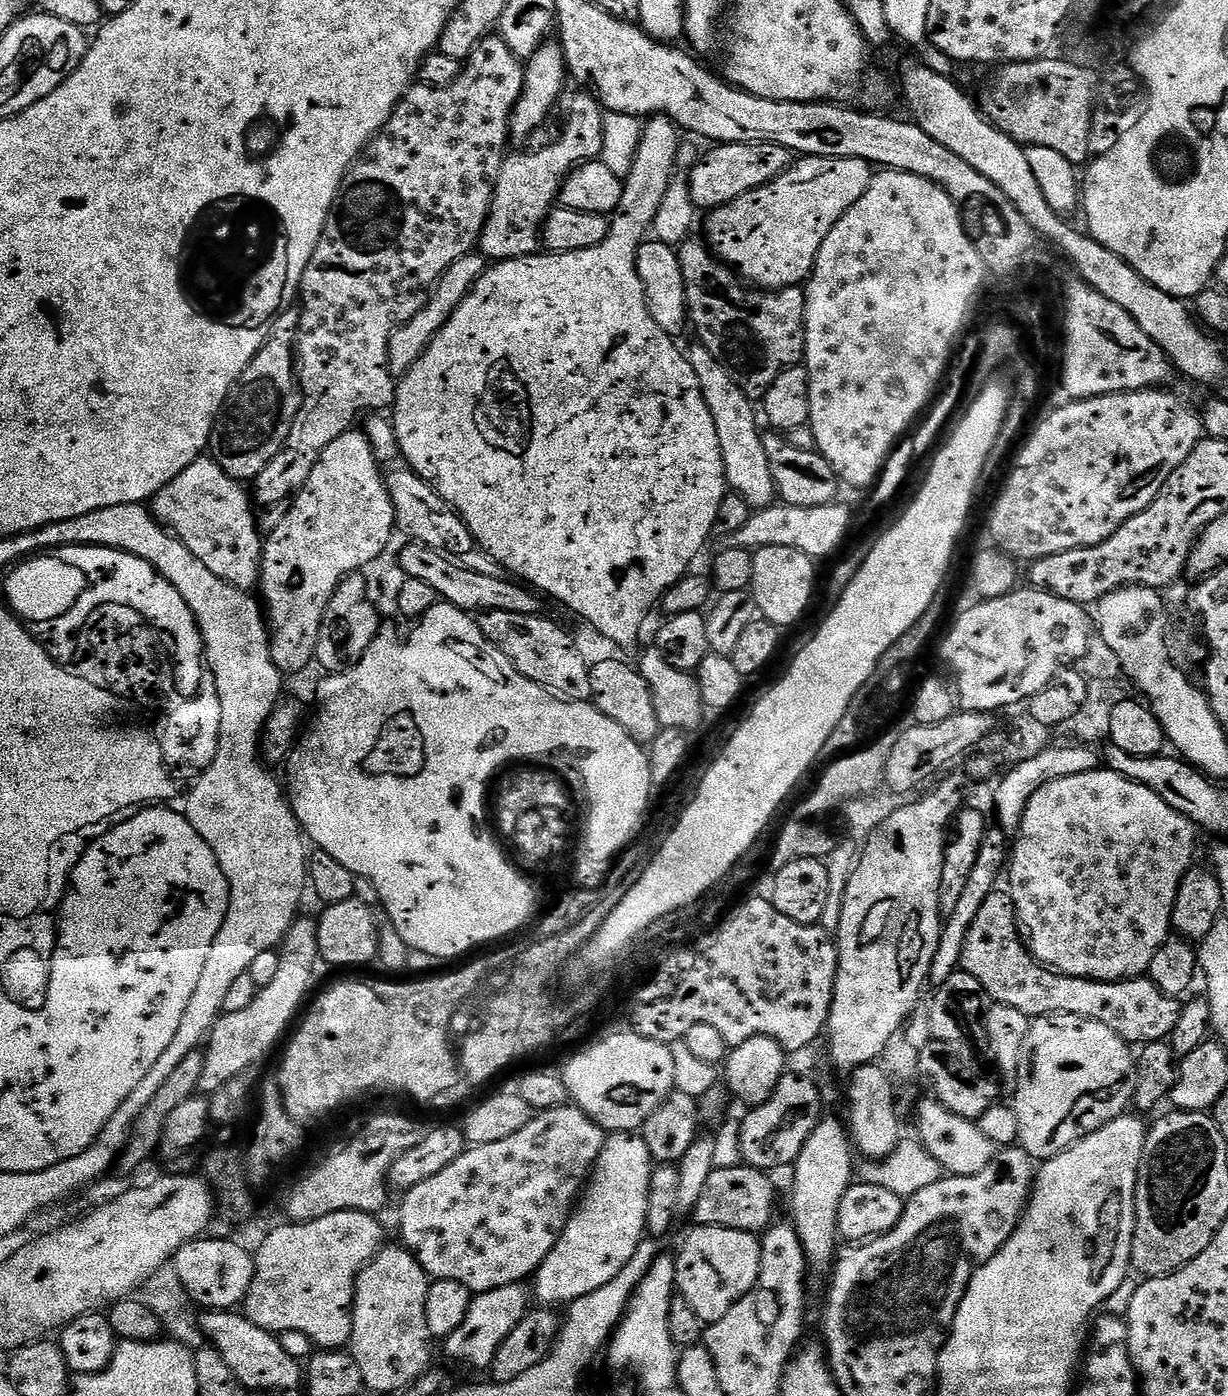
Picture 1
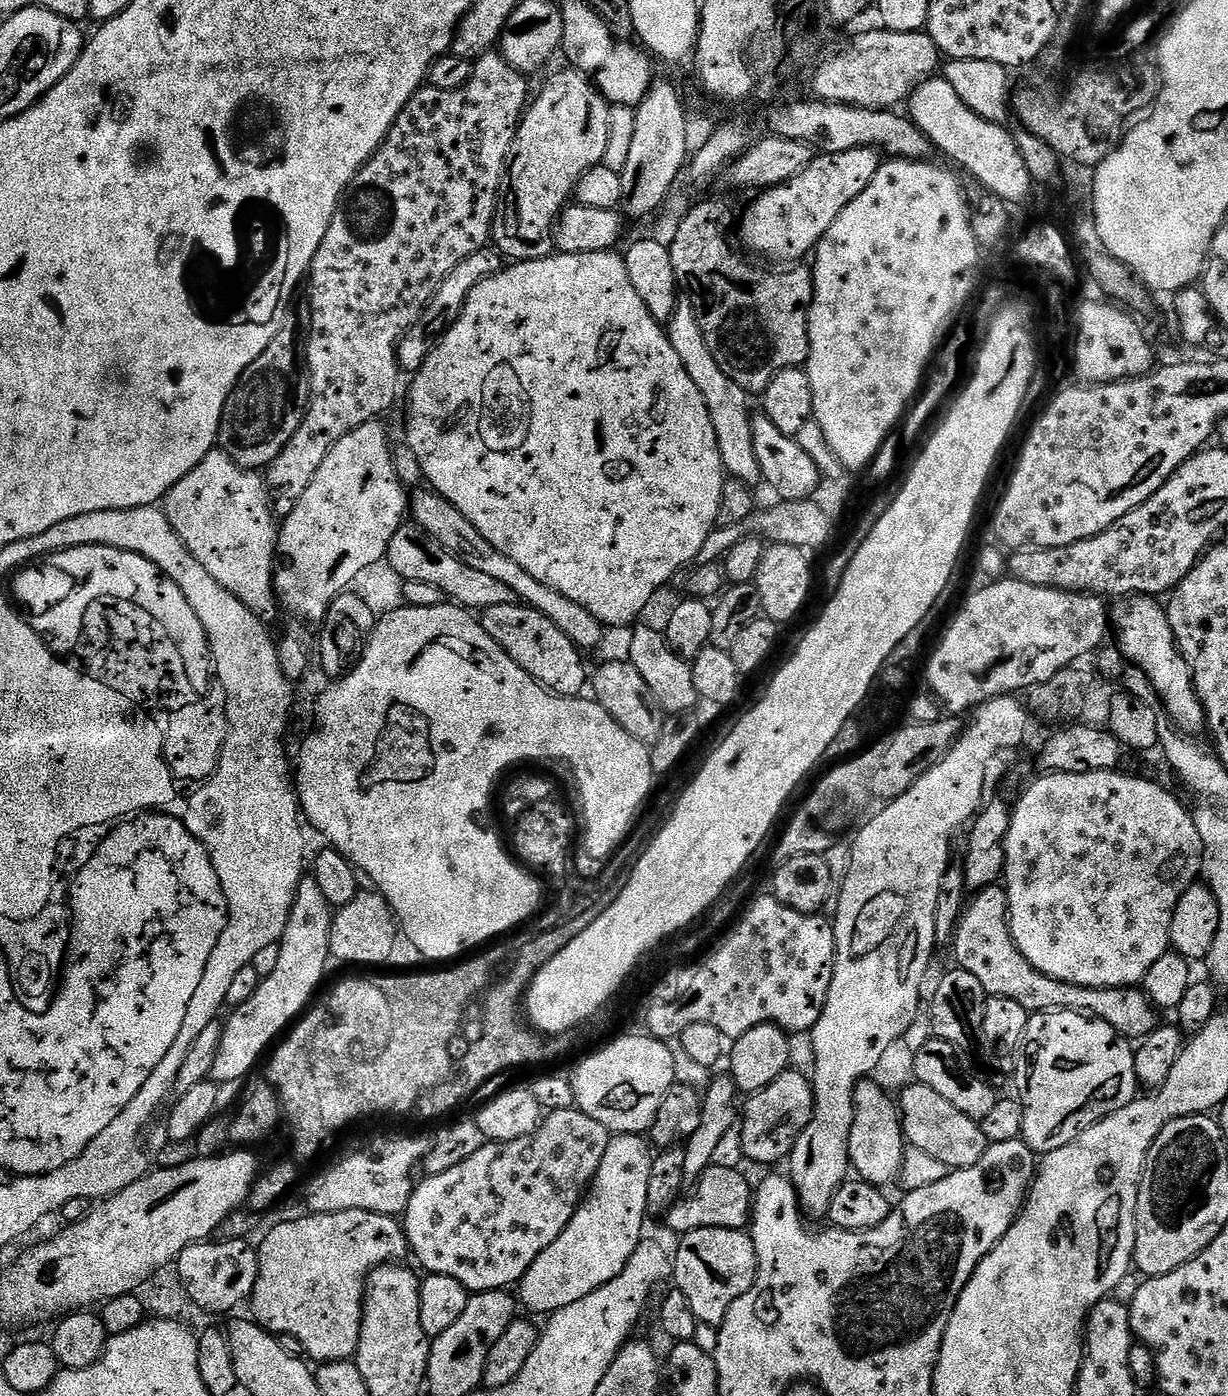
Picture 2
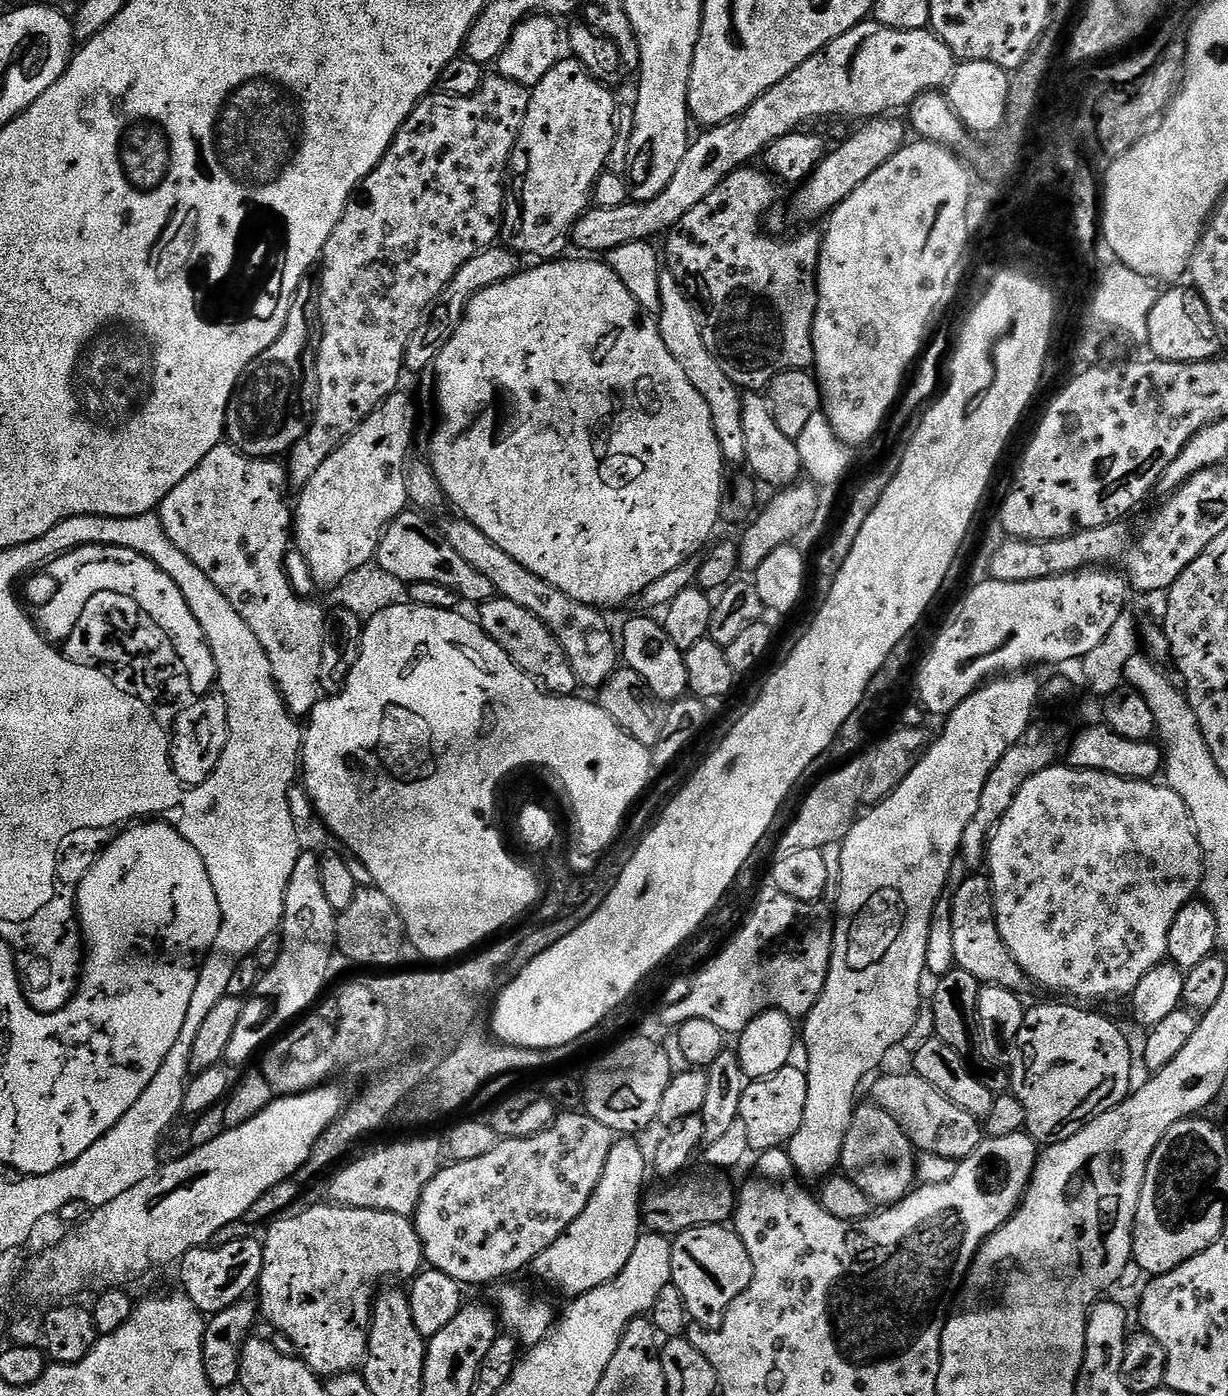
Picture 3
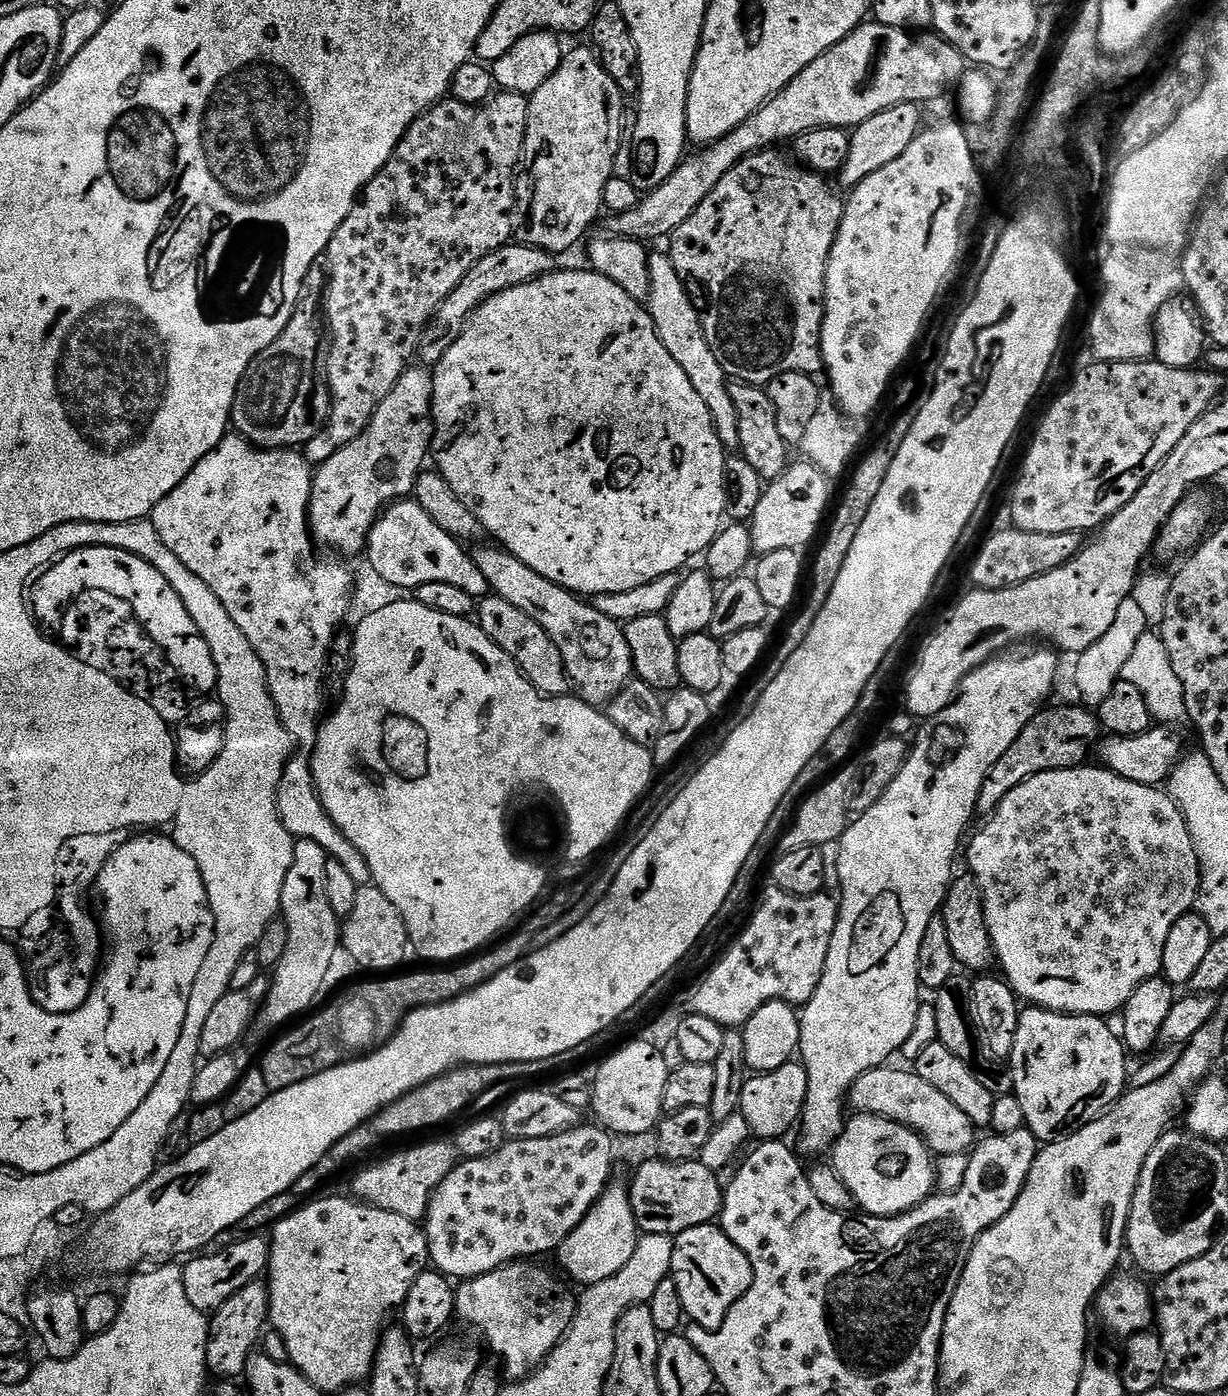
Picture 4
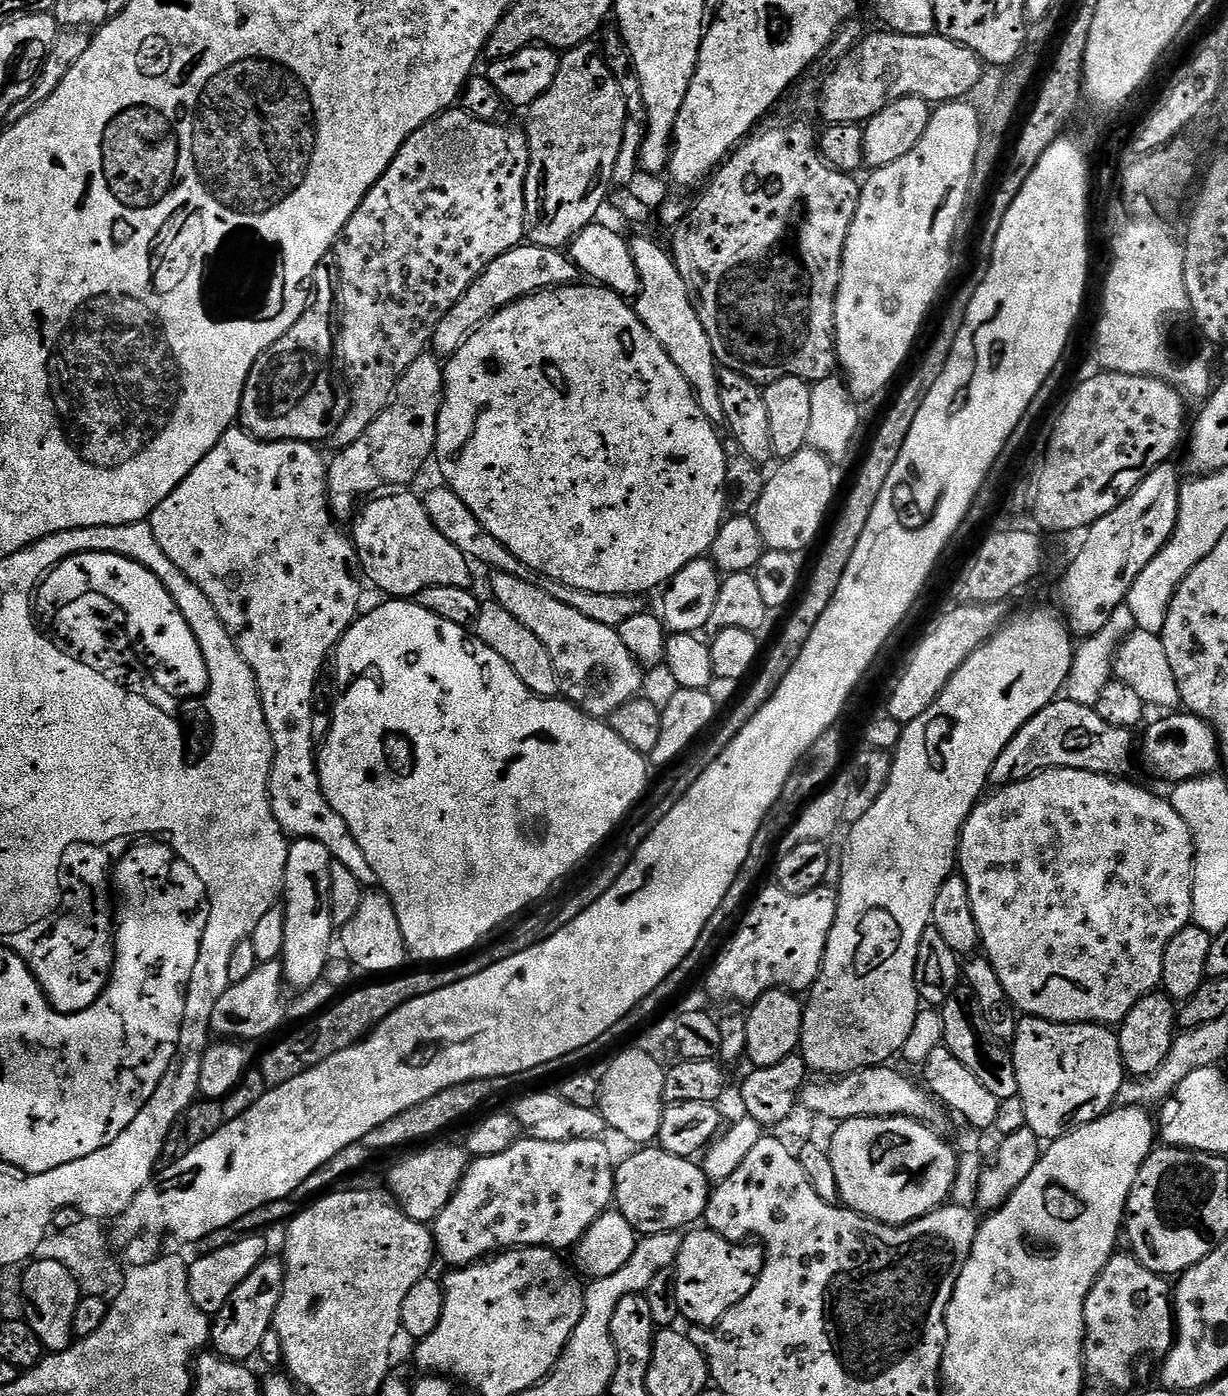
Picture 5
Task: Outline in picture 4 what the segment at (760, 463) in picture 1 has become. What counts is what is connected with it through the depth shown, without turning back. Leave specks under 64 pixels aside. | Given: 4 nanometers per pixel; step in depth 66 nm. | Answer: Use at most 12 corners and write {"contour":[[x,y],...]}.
{"contour":[[648,257],[646,307],[670,358],[739,449],[730,378],[718,366],[674,262]]}

